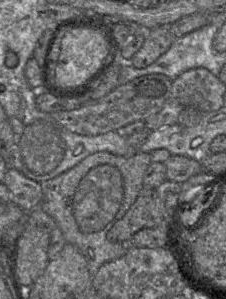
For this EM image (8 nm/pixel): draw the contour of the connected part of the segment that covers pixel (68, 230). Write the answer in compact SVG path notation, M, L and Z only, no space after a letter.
M96 152L41 184L43 199L38 207L55 220L65 241L82 253L91 276L102 264L126 253L126 244L110 242L106 235L114 223L126 214L143 189L144 174L152 163L150 154L137 152L131 157L123 157L109 152Z

